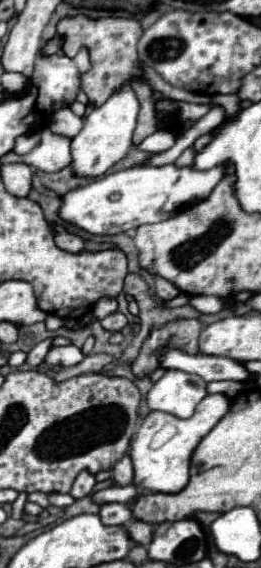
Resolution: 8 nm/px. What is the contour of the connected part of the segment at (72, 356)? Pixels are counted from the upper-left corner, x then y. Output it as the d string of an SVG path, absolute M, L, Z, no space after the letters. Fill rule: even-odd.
M69 344L69 346L59 346L59 348L51 348L49 354L45 356L47 364L53 366L75 366L85 358L85 354L81 352L81 348Z

